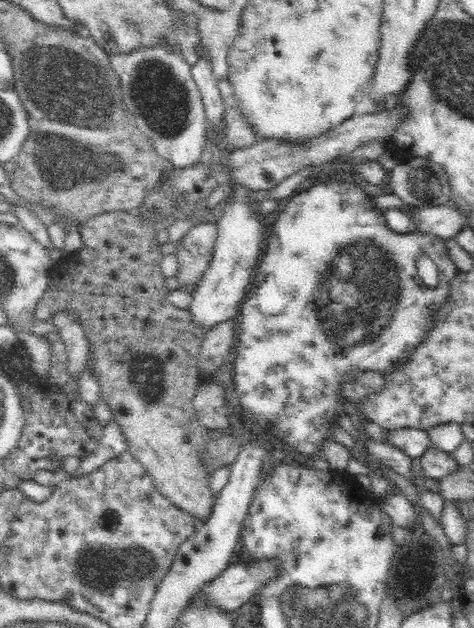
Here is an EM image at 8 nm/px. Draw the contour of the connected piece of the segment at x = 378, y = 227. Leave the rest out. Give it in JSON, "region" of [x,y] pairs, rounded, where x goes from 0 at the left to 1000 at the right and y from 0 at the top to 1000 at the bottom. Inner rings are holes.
{"region":[[[709,285],[709,288],[673,290],[660,295],[652,303],[612,314],[610,325],[603,333],[591,341],[589,349],[574,360],[574,369],[568,381],[561,384],[561,396],[551,412],[546,433],[536,441],[536,449],[525,462],[525,473],[511,482],[506,505],[506,527],[502,533],[502,548],[498,549],[492,580],[496,584],[496,610],[500,613],[500,626],[504,627],[504,642],[519,664],[521,675],[532,682],[542,680],[542,675],[553,669],[570,669],[570,672],[589,672],[589,689],[601,704],[612,707],[612,712],[641,723],[648,731],[662,729],[675,723],[673,713],[681,709],[681,699],[690,688],[700,689],[694,683],[703,678],[700,669],[709,658],[728,656],[724,632],[717,619],[717,610],[730,600],[730,591],[797,591],[797,594],[814,594],[827,591],[844,575],[857,572],[861,559],[886,543],[890,527],[895,527],[895,514],[899,505],[909,494],[932,482],[932,476],[941,473],[945,463],[945,451],[960,438],[964,427],[941,408],[941,398],[932,392],[932,382],[916,376],[890,376],[890,373],[861,374],[842,373],[825,366],[814,355],[812,336],[793,334],[785,330],[785,315],[778,315],[768,306],[755,301],[755,296],[736,290],[736,285]],[[899,403],[924,424],[924,452],[918,457],[905,457],[890,447],[890,441],[882,438],[882,409]]]}

